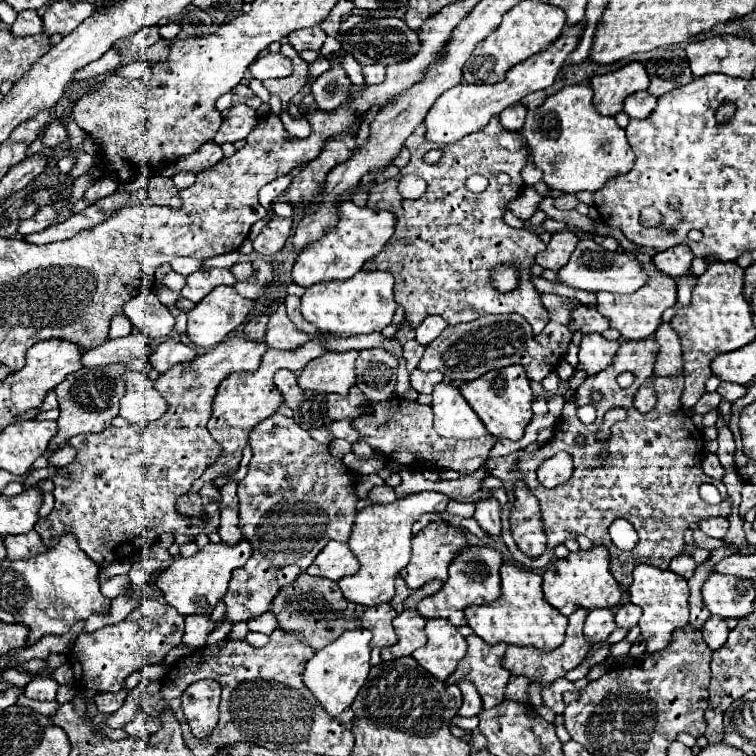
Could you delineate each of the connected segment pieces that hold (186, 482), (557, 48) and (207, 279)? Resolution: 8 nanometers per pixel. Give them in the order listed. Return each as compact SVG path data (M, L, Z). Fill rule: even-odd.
M243 336L229 338L217 348L197 356L191 362L177 364L169 372L161 374L155 380L157 392L165 396L167 402L167 412L161 416L161 420L155 420L147 426L137 426L129 424L125 428L115 428L109 426L105 432L99 434L85 434L85 436L75 436L69 440L69 444L77 450L77 456L71 464L63 466L57 476L53 478L53 496L57 498L59 512L55 512L55 520L51 520L51 514L47 518L39 518L33 530L41 536L47 548L55 546L63 534L73 534L79 542L79 548L99 566L107 566L111 562L123 560L135 552L143 552L149 544L153 544L163 532L171 534L211 534L217 530L217 520L219 520L219 510L207 510L205 516L181 516L177 512L177 500L185 492L189 492L191 484L203 474L203 470L215 462L219 456L219 446L207 432L207 420L209 420L209 410L211 402L215 396L217 386L233 372L255 372L261 364L261 356L269 350L265 342L251 342L245 340Z
M579 22L577 26L565 28L563 34L543 52L531 56L529 60L513 66L507 72L507 80L497 82L497 84L457 84L455 88L449 88L447 92L443 92L437 102L431 106L431 110L427 112L423 124L425 124L425 140L427 142L437 142L437 144L451 144L461 140L463 136L481 130L483 126L487 126L487 122L493 116L499 116L507 106L517 104L523 96L535 92L535 90L545 90L553 84L559 68L565 64L567 56L577 48L579 38L583 34L583 22Z
M207 268L207 270L197 270L193 274L187 276L187 284L181 290L181 296L191 300L191 302L199 302L205 294L209 294L215 286L227 284L233 286L237 280L233 276L233 272L229 268Z

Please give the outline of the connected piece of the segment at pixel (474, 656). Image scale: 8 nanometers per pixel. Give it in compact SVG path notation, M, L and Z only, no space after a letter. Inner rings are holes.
M475 634L467 636L467 654L459 660L455 672L445 680L447 684L469 678L483 700L483 708L493 708L505 700L505 686L511 678L511 672L501 664L507 644L485 644Z

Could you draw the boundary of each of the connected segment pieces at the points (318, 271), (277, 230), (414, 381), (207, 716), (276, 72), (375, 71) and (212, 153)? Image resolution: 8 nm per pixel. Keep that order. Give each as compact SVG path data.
M343 200L339 204L339 224L335 230L325 234L321 240L311 244L303 254L297 256L293 266L293 282L299 286L313 286L319 282L331 282L331 280L347 280L353 274L357 274L365 260L373 258L385 242L393 236L395 216L385 210L371 210L367 206L359 208L351 200Z
M275 216L263 230L261 234L253 240L253 248L255 252L259 254L275 254L279 252L287 238L291 236L291 228L293 228L293 220L291 218L281 218L281 216Z
M415 368L411 372L411 386L417 390L417 392L425 392L425 394L431 394L433 386L443 382L443 376L441 372L421 372L419 368Z
M211 679L192 683L183 694L183 712L197 738L207 738L217 726L221 686Z
M261 52L261 56L257 56L257 60L253 60L253 64L249 66L249 74L253 78L259 80L267 80L267 78L285 78L293 72L291 60L283 54L271 54L271 52Z
M381 64L363 66L363 76L365 76L367 84L379 84L381 80L385 80L385 66L381 66Z
M209 140L209 144L203 144L193 156L183 158L183 164L171 164L171 166L163 168L161 174L165 174L165 176L173 176L173 174L177 174L177 172L181 172L181 170L201 172L201 170L211 168L213 164L217 164L221 158L223 158L221 146L219 146L219 144L213 144L213 140Z

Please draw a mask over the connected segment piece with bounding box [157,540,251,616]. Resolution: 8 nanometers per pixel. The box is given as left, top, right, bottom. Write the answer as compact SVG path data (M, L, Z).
M241 540L237 544L225 544L225 542L209 542L205 548L201 548L191 558L175 558L169 568L161 570L157 578L157 586L163 592L167 604L177 608L179 614L205 614L209 616L217 602L225 596L227 584L231 580L231 572L239 566L245 566L245 562L251 556L251 546L247 540Z

